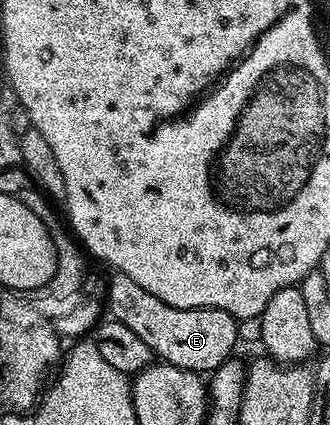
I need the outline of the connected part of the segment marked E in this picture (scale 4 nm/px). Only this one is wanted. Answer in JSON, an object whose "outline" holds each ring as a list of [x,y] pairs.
{"outline":[[[114,275],[110,281],[110,313],[109,316],[120,324],[128,327],[133,334],[138,335],[154,352],[155,358],[161,359],[167,365],[175,365],[199,375],[209,375],[219,369],[224,362],[231,360],[234,344],[238,341],[239,322],[228,311],[219,309],[181,309],[172,307],[156,295],[144,291],[140,283],[132,283],[132,279]]]}

